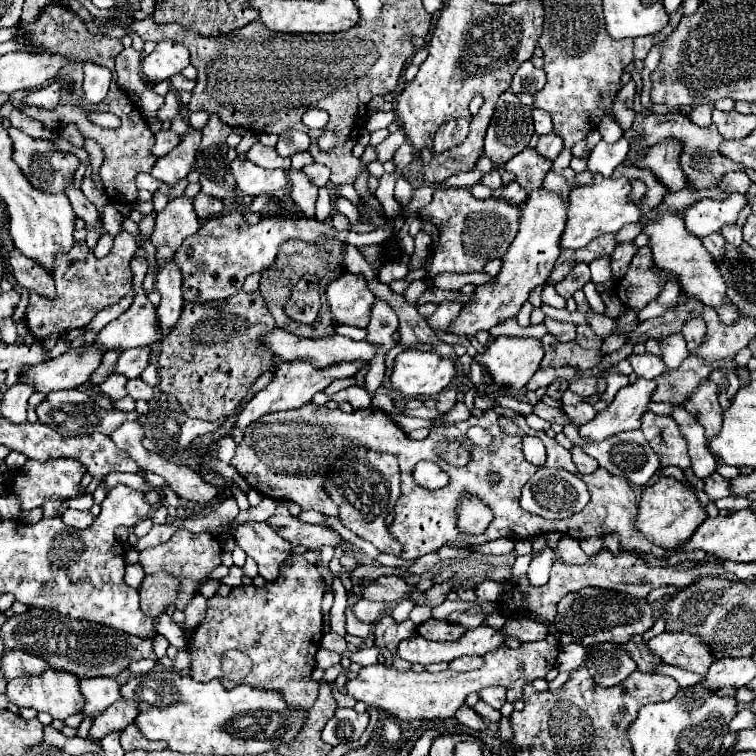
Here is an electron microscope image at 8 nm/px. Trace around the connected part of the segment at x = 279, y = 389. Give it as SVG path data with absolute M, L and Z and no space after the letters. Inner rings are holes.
M284 361L276 367L274 371L274 379L268 383L268 387L264 387L262 391L256 393L256 397L246 403L242 407L242 413L238 415L238 423L236 427L246 429L248 423L256 421L258 417L262 417L268 411L286 411L286 409L298 409L304 403L312 401L314 393L324 391L332 381L336 379L346 379L346 377L354 377L362 367L366 367L364 363L336 363L332 367L324 367L324 369L316 369L310 363L304 361Z

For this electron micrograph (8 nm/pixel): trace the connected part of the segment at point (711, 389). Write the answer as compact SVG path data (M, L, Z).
M712 381L700 383L700 387L690 395L690 399L684 403L688 411L698 415L698 421L706 429L706 439L712 439L712 435L720 433L722 423L722 409L716 395L716 385Z

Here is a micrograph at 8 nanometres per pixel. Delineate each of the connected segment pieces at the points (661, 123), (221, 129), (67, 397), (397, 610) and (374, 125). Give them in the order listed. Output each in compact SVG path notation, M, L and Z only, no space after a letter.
M668 113L668 115L636 115L634 117L634 125L630 129L630 137L632 135L644 135L646 139L646 147L652 147L660 141L666 139L676 139L684 145L680 163L682 163L682 171L688 177L688 185L696 187L696 189L712 189L718 185L718 181L722 179L724 173L728 171L744 171L744 167L740 167L740 163L732 163L730 159L722 157L718 147L722 143L722 135L716 131L714 125L710 127L698 127L696 123L692 123L688 117L678 115L678 113Z
M210 115L208 125L202 129L202 143L196 153L196 171L200 173L202 193L212 195L224 203L236 203L238 191L236 181L232 179L230 163L226 161L226 137L232 133L232 127Z
M66 389L66 391L52 391L46 395L44 403L36 409L38 421L52 427L64 437L76 437L76 435L90 435L90 433L104 433L110 435L126 421L138 421L140 415L136 411L124 413L118 409L102 409L94 399L90 399L84 391L78 389Z
M402 601L402 603L398 603L396 607L394 607L394 611L392 611L392 617L394 617L394 621L404 621L404 619L408 619L408 613L412 611L412 607L414 607L414 603L410 603L410 601Z
M380 111L380 113L374 113L374 115L370 115L370 119L368 119L368 123L366 123L366 129L368 129L368 131L384 129L384 127L388 127L394 119L396 119L394 111Z

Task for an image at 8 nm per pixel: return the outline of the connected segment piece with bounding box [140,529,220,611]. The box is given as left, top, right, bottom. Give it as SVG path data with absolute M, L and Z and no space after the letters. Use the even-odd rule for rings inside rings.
M180 529L170 541L140 551L140 563L144 567L144 573L164 571L178 579L180 589L178 589L174 607L178 611L184 611L188 601L196 595L198 581L202 581L214 567L220 565L220 545L214 545L214 535L210 535L210 533L190 533L190 531Z

